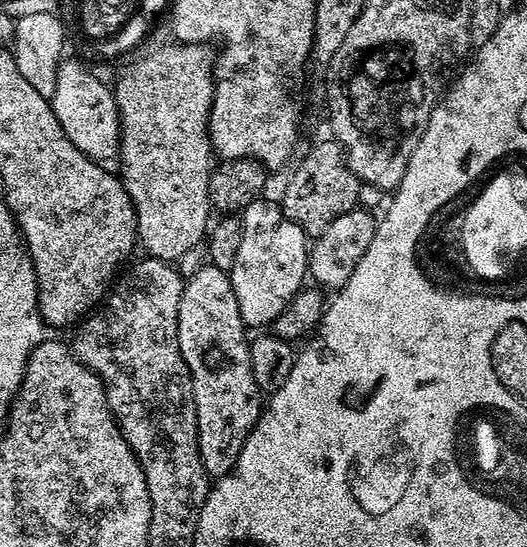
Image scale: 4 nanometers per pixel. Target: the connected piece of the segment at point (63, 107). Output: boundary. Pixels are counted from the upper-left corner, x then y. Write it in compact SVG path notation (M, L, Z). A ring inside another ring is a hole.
M63 59L56 74L56 88L49 98L56 114L60 130L80 150L92 160L107 162L118 156L118 147L122 141L122 123L118 117L118 107L109 83L105 84L98 76L93 76L81 59Z

